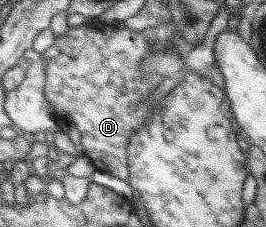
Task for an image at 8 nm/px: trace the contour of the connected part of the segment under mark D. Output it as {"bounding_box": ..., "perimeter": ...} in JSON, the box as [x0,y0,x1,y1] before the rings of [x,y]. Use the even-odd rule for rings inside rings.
{"bounding_box":[43,19,182,181],"perimeter":[[[171,19],[167,24],[142,32],[118,29],[112,24],[103,30],[87,26],[69,28],[64,35],[55,37],[54,45],[60,54],[47,59],[43,94],[54,113],[62,118],[62,123],[69,117],[74,127],[78,128],[84,154],[97,171],[127,181],[130,172],[127,158],[129,139],[134,130],[144,125],[144,121],[147,123],[152,113],[148,105],[144,107],[140,101],[144,101],[150,91],[166,78],[155,71],[144,71],[142,74],[138,65],[156,48],[180,54],[172,44],[172,35],[178,33],[181,36],[182,32]]]}

